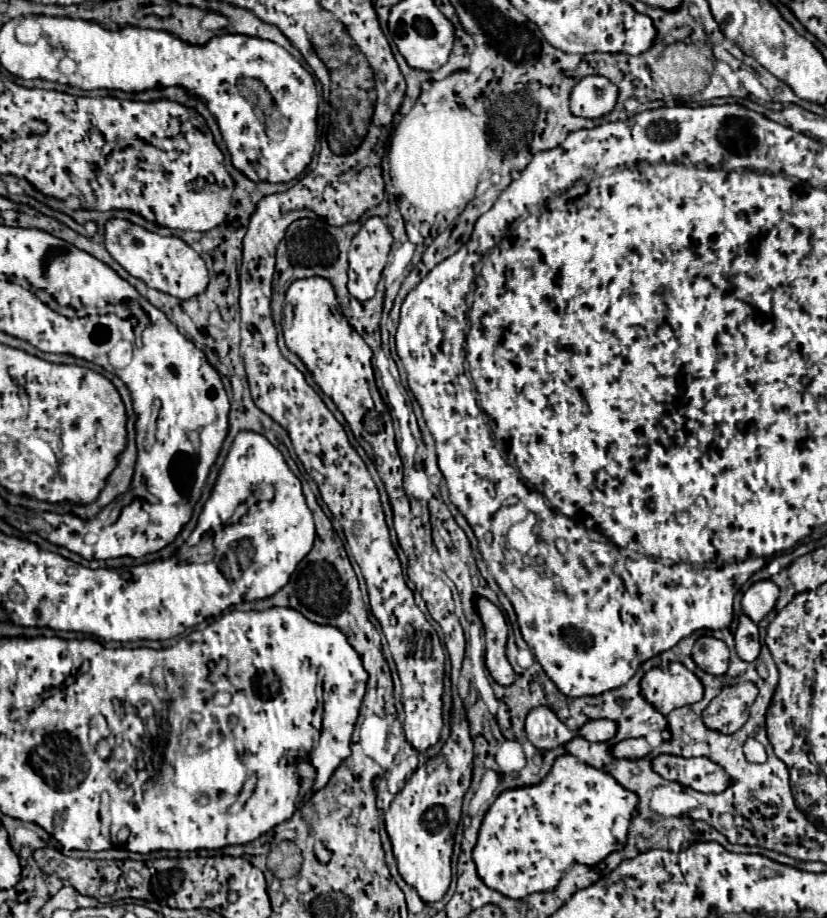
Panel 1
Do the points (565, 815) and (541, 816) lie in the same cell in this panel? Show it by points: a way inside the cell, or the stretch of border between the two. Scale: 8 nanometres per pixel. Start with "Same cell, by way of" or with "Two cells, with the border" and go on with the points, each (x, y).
Same cell, by way of (553, 814)

